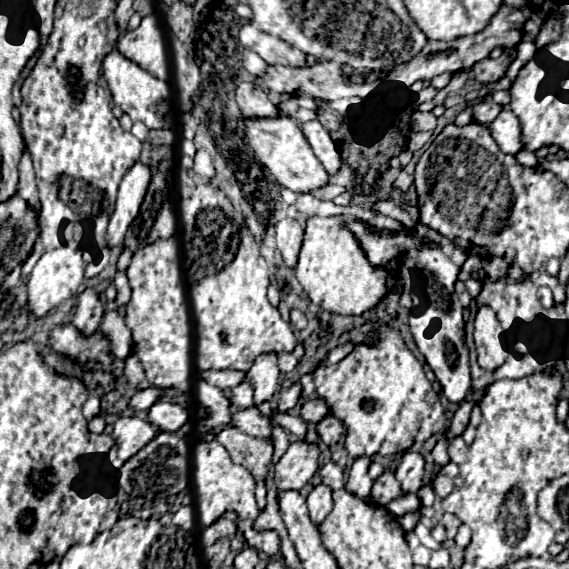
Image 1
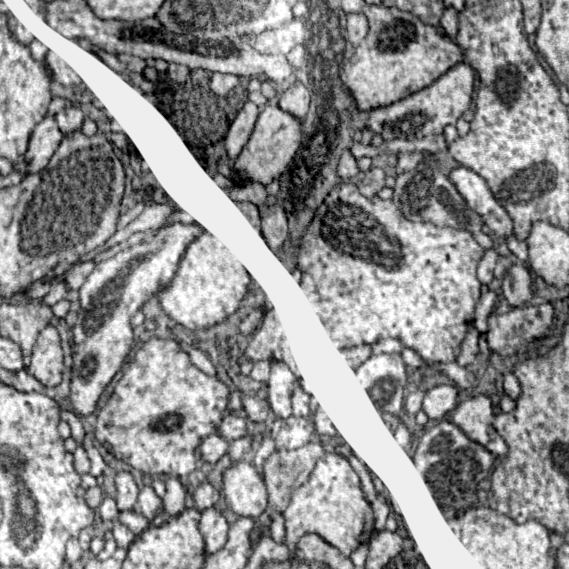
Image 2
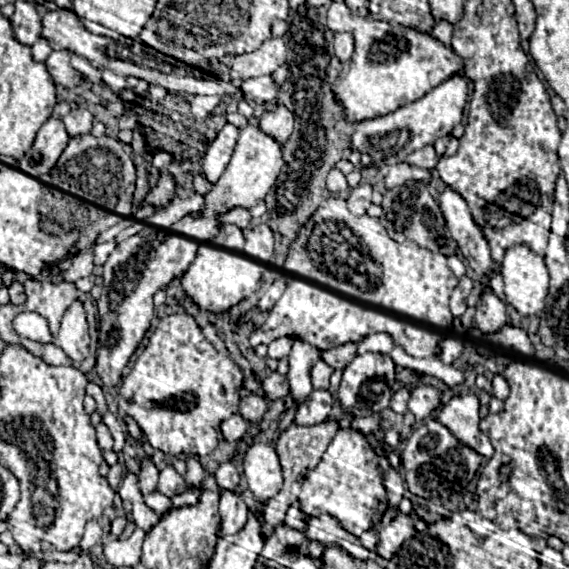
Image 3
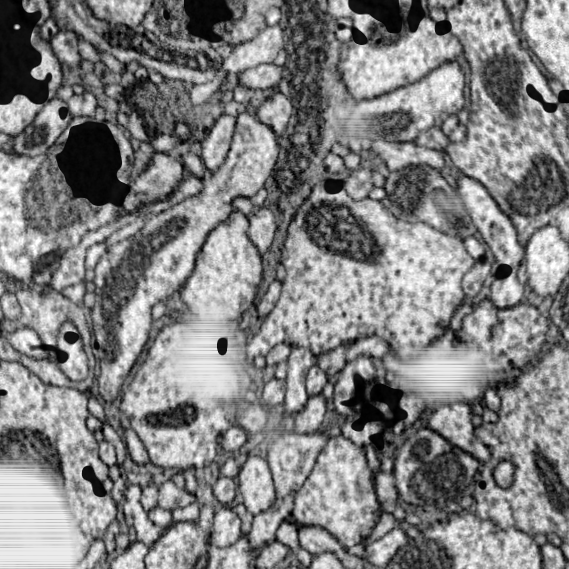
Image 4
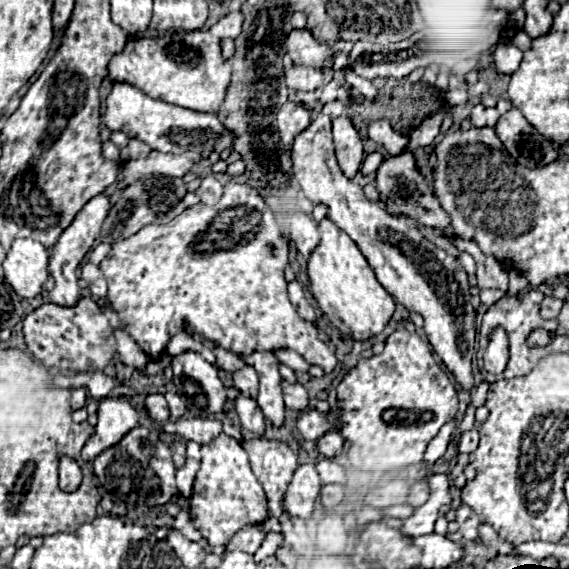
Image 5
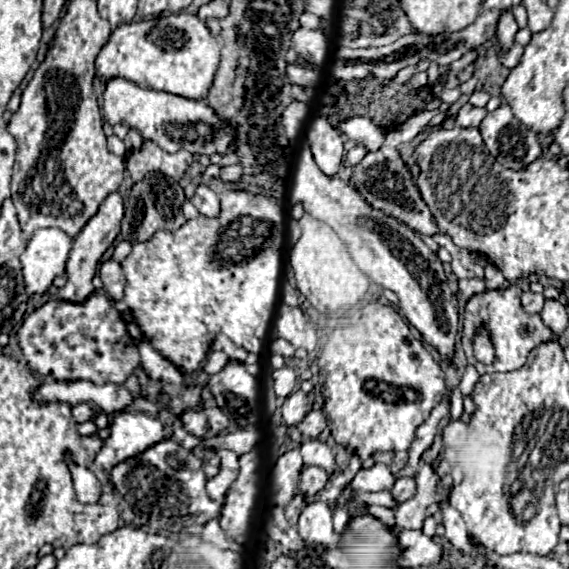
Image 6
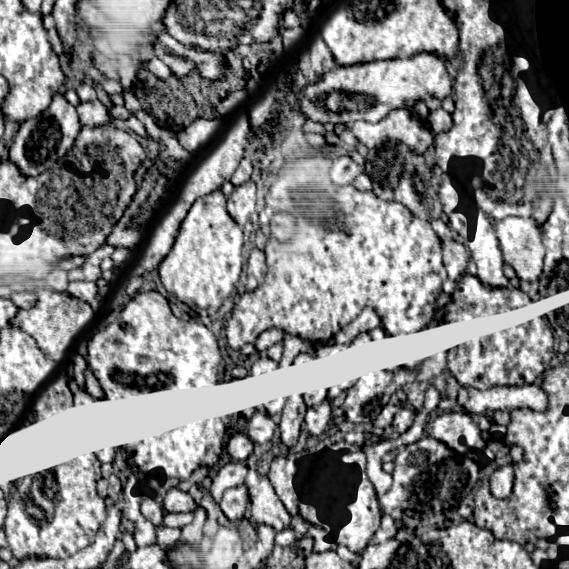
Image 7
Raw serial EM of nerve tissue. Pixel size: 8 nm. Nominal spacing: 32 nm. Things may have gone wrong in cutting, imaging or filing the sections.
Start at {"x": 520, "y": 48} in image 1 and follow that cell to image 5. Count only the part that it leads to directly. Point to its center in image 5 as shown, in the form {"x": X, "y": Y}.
{"x": 520, "y": 40}

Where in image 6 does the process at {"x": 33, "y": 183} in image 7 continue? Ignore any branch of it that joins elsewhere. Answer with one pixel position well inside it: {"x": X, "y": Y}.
{"x": 522, "y": 219}

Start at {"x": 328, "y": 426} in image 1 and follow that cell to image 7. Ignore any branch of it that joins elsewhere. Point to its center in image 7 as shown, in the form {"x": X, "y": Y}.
{"x": 240, "y": 448}

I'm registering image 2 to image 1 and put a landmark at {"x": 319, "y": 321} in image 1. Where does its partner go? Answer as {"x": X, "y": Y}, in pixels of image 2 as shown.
{"x": 228, "y": 330}

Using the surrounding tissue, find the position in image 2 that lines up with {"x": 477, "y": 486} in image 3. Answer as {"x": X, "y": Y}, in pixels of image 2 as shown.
{"x": 492, "y": 482}

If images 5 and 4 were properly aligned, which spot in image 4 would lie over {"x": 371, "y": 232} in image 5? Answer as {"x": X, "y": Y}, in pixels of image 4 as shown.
{"x": 192, "y": 223}

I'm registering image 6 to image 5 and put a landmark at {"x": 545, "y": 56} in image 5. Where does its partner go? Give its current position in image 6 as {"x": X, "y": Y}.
{"x": 546, "y": 52}

